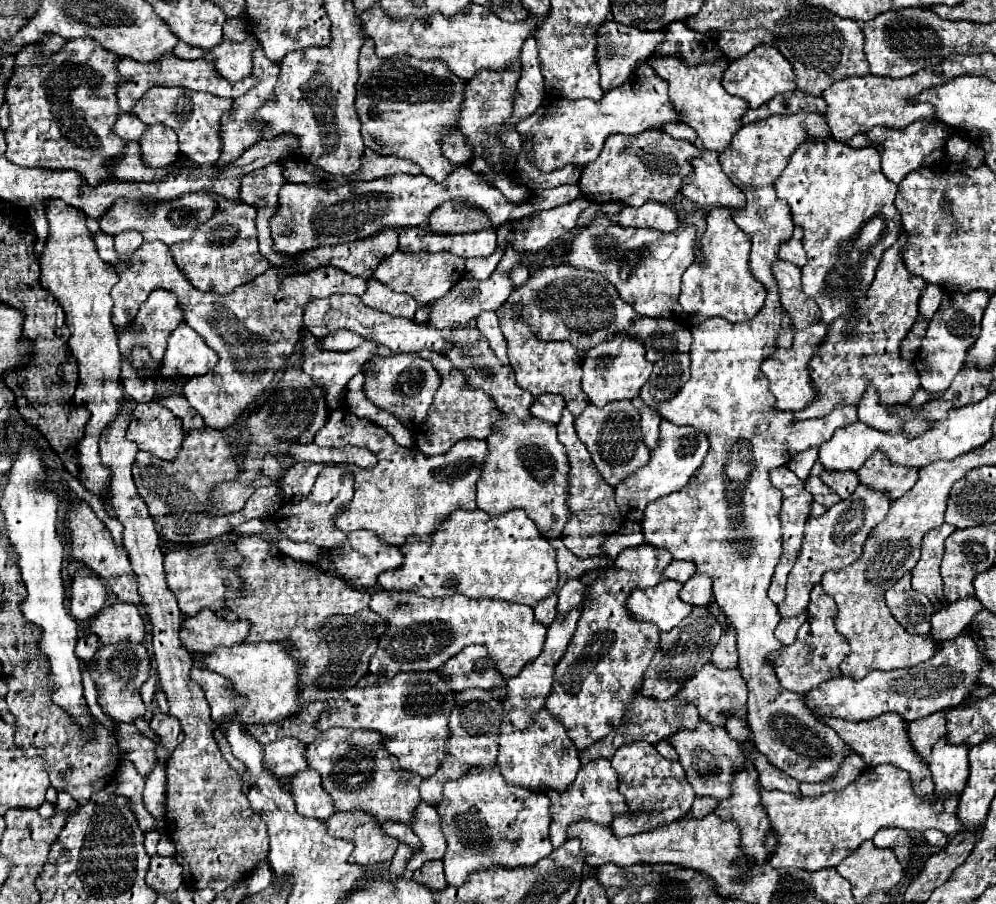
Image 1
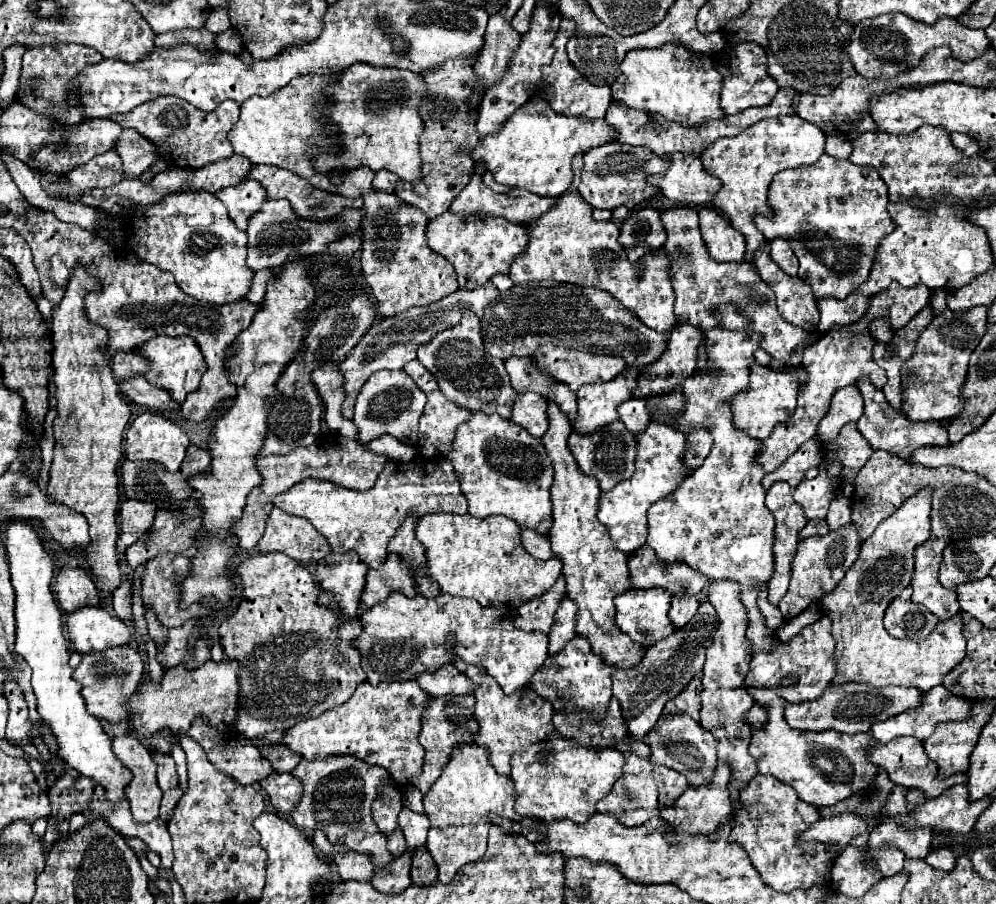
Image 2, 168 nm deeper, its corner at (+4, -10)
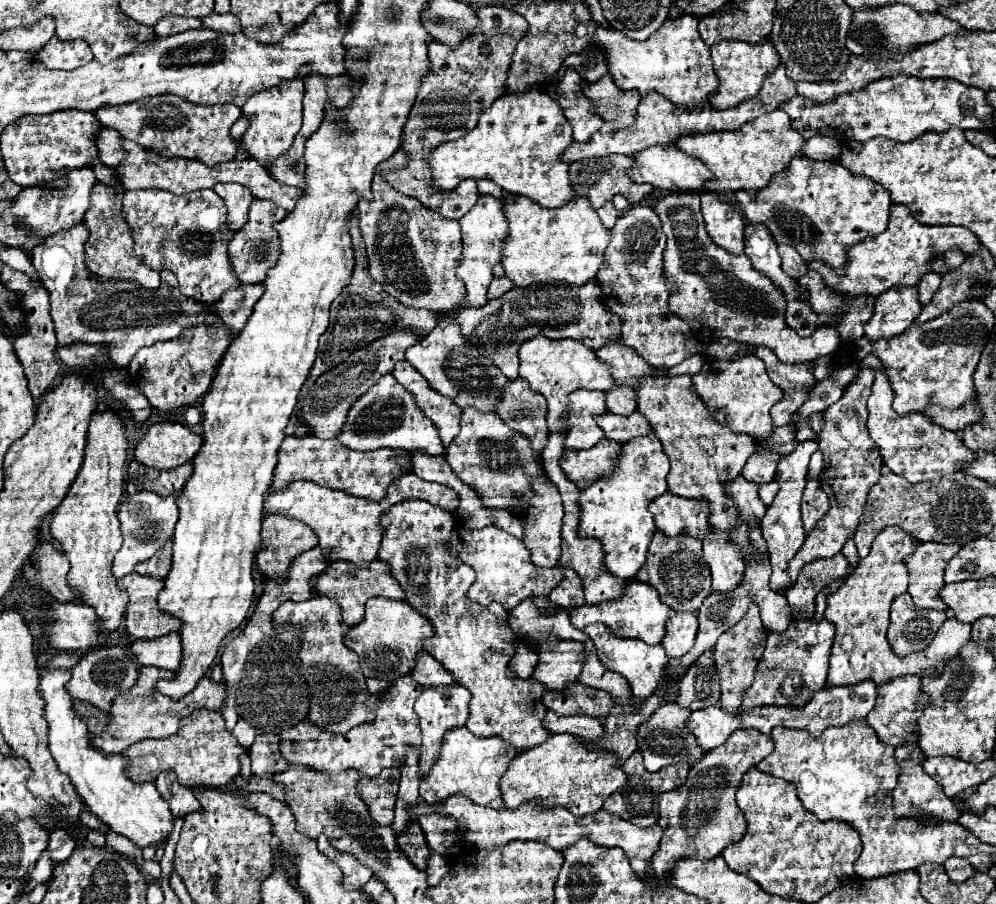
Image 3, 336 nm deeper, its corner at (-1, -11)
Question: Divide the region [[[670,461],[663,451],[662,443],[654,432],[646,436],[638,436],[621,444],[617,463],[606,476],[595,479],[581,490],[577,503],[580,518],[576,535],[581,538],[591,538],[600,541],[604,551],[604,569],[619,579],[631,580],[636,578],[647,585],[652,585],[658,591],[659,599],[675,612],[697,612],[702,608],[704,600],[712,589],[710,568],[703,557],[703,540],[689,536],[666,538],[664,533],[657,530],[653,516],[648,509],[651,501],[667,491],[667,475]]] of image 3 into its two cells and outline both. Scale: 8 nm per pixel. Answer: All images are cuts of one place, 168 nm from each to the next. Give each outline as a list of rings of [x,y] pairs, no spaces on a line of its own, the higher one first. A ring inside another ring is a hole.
[[[654,432],[621,444],[617,463],[606,476],[595,479],[581,490],[577,503],[580,518],[576,535],[600,541],[604,551],[604,569],[619,579],[631,580],[646,564],[648,548],[657,530],[648,509],[651,501],[667,491],[670,461]]]
[[[655,530],[648,548],[646,564],[635,577],[658,591],[659,599],[675,612],[697,612],[712,589],[710,568],[703,557],[703,540],[689,536],[666,538]]]

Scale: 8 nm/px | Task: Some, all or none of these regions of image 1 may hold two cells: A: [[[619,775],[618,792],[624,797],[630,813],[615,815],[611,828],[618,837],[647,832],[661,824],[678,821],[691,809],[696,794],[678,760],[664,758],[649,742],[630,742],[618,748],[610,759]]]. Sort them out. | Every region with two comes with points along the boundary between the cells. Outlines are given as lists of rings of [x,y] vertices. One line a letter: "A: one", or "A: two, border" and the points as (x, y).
A: one

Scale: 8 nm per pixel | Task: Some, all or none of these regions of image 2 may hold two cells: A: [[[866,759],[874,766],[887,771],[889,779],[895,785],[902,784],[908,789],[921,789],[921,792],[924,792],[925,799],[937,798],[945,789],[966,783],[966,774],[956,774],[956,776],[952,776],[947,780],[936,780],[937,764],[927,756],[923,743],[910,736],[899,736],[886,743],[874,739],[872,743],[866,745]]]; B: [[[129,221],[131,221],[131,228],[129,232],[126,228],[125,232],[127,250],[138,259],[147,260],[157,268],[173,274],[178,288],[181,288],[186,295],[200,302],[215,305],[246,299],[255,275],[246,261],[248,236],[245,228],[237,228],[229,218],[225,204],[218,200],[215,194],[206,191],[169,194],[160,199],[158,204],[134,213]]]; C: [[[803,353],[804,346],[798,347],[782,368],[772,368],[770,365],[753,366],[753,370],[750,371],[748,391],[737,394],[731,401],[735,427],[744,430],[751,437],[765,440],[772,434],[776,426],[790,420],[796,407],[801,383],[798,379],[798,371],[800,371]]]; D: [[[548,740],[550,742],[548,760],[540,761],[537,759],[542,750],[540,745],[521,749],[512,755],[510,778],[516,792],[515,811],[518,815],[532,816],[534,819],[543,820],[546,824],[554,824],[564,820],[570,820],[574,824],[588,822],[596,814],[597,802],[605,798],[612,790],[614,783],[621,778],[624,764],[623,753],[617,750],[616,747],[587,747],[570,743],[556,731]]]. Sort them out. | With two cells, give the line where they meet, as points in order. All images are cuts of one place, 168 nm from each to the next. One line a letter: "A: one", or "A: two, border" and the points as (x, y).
A: one
B: one
C: one
D: one

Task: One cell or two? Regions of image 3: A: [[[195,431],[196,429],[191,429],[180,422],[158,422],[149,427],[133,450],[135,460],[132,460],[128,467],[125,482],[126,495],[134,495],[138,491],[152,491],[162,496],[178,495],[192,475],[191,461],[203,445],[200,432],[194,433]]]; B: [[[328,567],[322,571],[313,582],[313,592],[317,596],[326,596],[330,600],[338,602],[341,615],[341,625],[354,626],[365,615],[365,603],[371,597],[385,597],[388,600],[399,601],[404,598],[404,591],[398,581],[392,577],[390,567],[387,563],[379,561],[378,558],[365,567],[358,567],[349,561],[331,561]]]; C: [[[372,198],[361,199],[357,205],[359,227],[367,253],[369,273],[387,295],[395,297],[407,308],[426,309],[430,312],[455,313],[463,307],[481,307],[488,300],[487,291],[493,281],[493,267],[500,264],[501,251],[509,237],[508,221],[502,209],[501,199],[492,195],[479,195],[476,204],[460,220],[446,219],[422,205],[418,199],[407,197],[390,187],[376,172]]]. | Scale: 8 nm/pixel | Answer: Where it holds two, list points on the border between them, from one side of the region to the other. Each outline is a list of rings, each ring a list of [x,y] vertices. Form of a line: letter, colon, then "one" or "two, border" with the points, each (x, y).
A: two, border (134, 460), (158, 469), (170, 469), (184, 462), (190, 462)
B: one
C: two, border (459, 220), (462, 257), (457, 264), (455, 274), (465, 288), (464, 304)

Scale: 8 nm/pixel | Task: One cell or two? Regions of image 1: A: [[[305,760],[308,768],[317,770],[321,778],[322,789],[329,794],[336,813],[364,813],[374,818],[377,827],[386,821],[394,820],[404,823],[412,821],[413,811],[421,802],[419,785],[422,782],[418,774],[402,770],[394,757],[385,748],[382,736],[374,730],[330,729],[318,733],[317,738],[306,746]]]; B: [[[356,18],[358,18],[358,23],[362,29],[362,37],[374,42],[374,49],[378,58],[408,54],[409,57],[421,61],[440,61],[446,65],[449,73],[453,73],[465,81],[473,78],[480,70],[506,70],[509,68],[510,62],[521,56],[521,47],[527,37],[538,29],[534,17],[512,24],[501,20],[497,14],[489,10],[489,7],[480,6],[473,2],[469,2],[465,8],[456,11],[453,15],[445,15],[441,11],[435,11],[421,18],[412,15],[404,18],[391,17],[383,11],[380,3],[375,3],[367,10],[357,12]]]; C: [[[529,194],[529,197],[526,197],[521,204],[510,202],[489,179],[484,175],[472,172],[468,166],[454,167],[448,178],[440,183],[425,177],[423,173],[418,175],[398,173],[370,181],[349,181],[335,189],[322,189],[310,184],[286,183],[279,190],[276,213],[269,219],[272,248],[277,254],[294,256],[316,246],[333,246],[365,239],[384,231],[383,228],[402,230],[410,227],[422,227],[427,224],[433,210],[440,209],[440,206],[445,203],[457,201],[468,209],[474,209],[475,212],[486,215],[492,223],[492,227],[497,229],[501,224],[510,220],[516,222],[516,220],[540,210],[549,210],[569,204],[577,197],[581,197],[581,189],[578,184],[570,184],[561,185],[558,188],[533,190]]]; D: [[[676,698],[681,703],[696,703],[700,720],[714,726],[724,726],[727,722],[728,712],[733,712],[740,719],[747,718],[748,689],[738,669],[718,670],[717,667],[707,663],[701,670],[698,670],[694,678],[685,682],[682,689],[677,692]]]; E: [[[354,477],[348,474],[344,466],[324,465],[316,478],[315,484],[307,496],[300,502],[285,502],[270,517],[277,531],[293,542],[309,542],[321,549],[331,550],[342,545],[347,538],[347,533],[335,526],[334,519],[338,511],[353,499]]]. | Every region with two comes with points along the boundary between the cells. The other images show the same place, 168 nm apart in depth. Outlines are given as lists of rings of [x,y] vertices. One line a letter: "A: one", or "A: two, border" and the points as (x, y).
A: one
B: one
C: one
D: one
E: one

